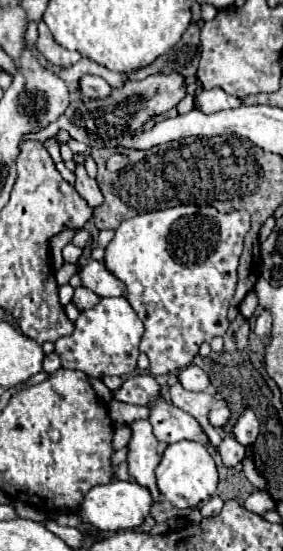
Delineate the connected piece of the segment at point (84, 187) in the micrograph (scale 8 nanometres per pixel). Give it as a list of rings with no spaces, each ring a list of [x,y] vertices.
[[[77,167],[75,177],[77,177],[77,187],[75,189],[87,201],[87,205],[103,205],[101,189],[99,189],[99,185],[93,179],[87,177],[85,167]]]

